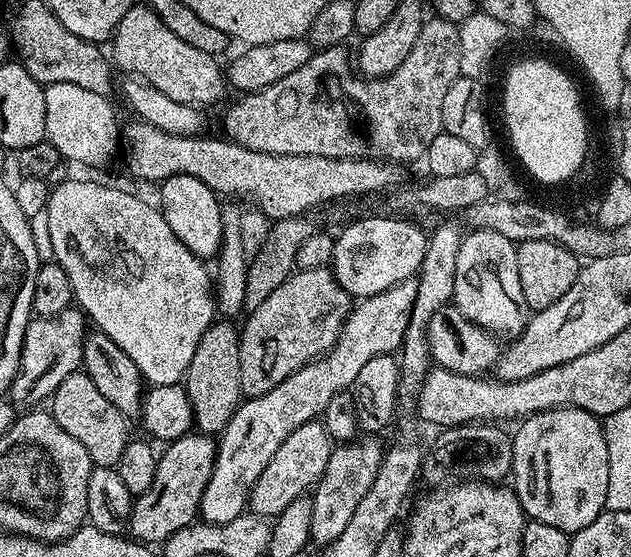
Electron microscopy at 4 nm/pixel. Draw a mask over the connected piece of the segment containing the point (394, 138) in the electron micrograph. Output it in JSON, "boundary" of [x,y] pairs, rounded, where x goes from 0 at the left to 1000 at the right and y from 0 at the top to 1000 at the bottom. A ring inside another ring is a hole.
{"boundary":[[[693,31],[677,32],[666,52],[666,66],[659,66],[659,81],[653,81],[653,95],[640,102],[634,120],[621,133],[610,135],[607,142],[583,142],[569,138],[563,122],[558,118],[558,106],[548,101],[548,84],[537,81],[532,84],[513,84],[499,90],[498,99],[477,124],[469,124],[469,131],[456,131],[456,138],[444,138],[437,153],[425,153],[410,163],[388,165],[377,180],[360,196],[352,206],[352,228],[357,248],[365,250],[369,257],[387,260],[406,275],[437,275],[439,278],[506,278],[507,282],[558,282],[559,285],[597,285],[623,293],[626,296],[645,296],[655,285],[667,287],[674,280],[678,260],[700,233],[700,190],[704,174],[710,167],[710,158],[716,145],[723,145],[732,135],[729,124],[729,59],[726,57],[727,43],[713,41],[708,34]]]}

